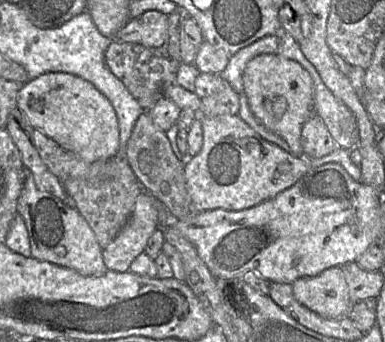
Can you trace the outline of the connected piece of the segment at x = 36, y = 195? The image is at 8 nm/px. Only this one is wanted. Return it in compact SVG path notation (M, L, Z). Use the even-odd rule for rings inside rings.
M27 168L24 169L24 184L18 198L17 212L27 227L33 258L71 268L84 276L98 276L107 271L103 249L87 221L75 207L49 192L39 190Z

